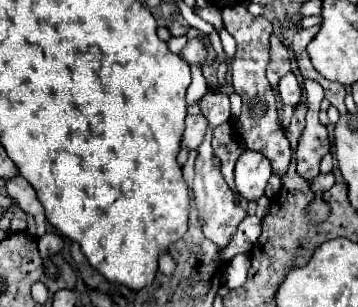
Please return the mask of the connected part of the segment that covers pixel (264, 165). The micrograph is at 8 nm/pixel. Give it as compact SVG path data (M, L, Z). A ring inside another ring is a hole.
M246 149L236 161L236 169L234 169L236 189L248 201L256 201L264 195L264 187L270 175L272 175L270 161L258 151Z

